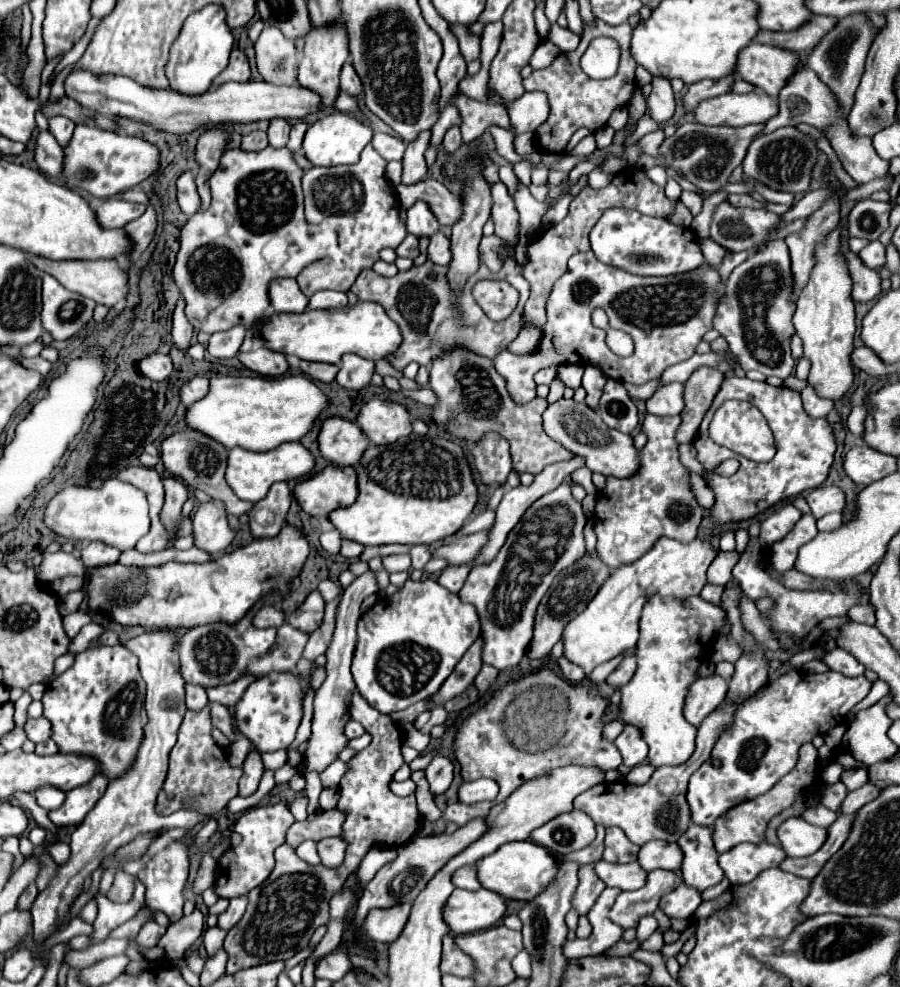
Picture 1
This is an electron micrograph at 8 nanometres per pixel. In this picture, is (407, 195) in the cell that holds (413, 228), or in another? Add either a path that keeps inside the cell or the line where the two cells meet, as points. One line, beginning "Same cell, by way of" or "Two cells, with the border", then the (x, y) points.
Two cells, with the border (407, 211), (416, 202), (425, 202), (430, 207), (430, 210), (434, 213), (434, 216), (438, 219), (438, 222), (439, 224), (441, 224), (442, 228)

